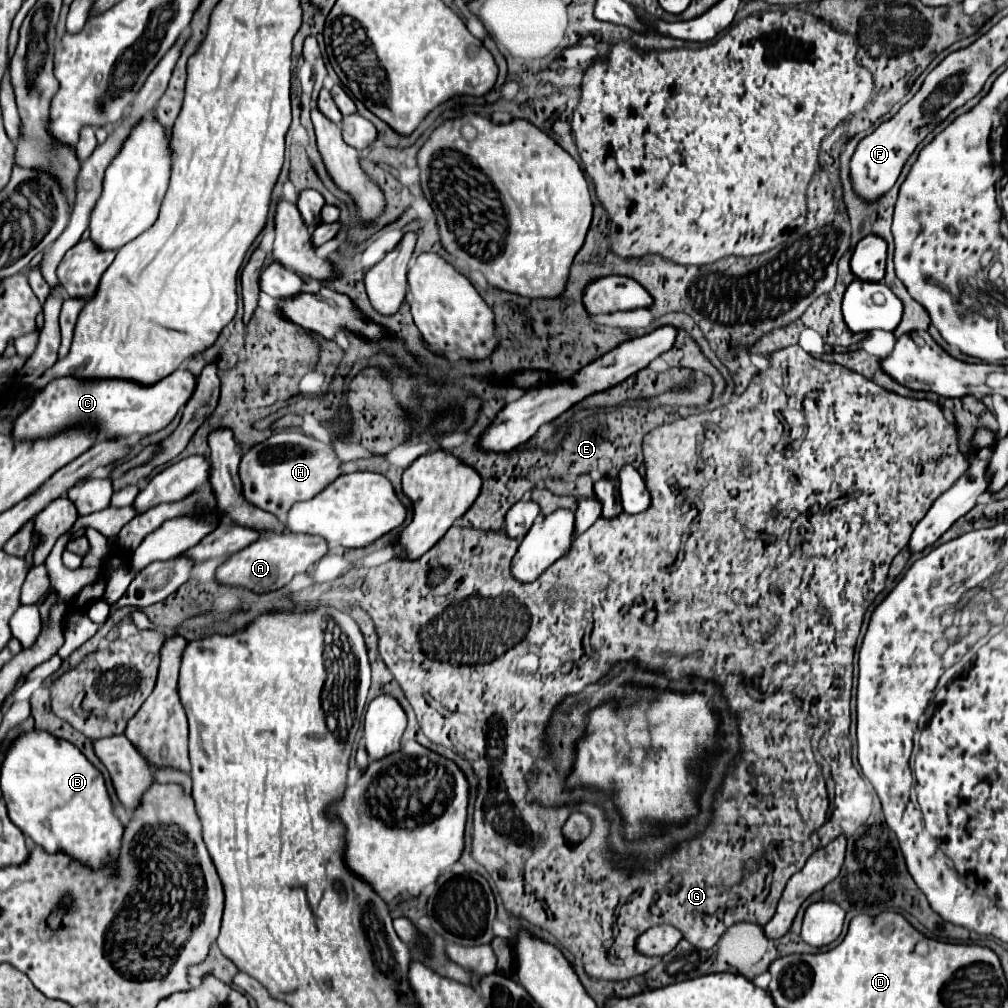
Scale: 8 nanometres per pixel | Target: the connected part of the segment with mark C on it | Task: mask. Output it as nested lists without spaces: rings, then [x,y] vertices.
[[[178,368],[176,372],[172,372],[170,376],[162,378],[160,382],[156,382],[154,386],[138,386],[136,382],[128,382],[128,380],[78,380],[78,378],[56,378],[52,380],[42,392],[38,392],[32,398],[30,408],[18,416],[16,424],[14,424],[14,438],[22,440],[36,440],[36,438],[44,438],[44,436],[52,436],[56,432],[62,432],[70,426],[76,424],[90,424],[96,426],[98,434],[106,434],[108,438],[128,438],[132,434],[154,434],[162,428],[166,428],[174,416],[178,414],[178,410],[188,402],[188,398],[192,396],[196,388],[196,378],[192,372]]]

